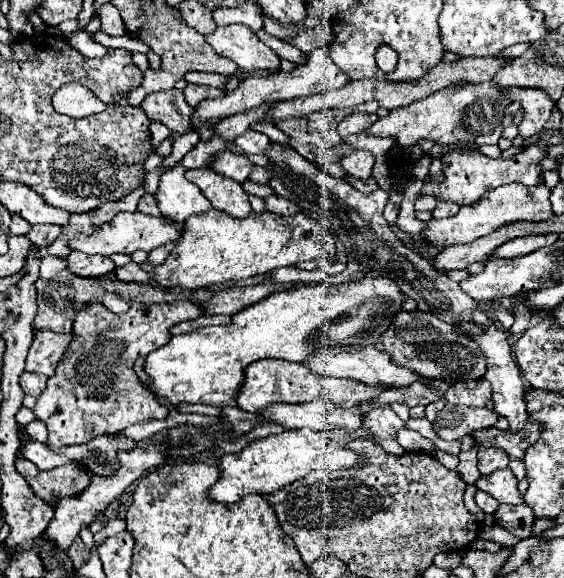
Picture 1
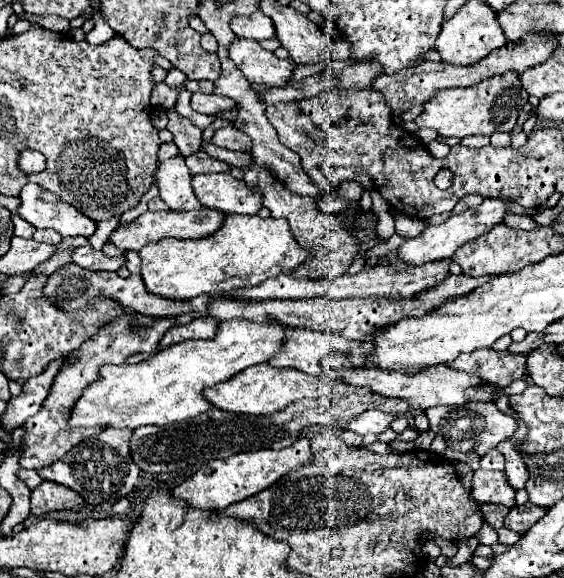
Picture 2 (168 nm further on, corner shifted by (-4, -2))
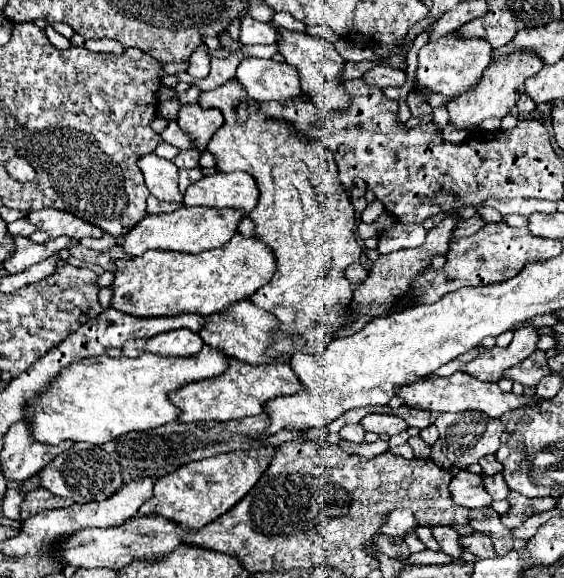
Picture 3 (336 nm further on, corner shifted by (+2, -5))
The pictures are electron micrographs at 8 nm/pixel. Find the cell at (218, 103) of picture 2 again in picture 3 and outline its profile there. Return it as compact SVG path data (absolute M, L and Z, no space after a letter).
M200 103L182 105L178 111L178 125L194 137L198 143L198 151L204 151L208 145L208 139L224 125L224 115L220 109L204 109Z

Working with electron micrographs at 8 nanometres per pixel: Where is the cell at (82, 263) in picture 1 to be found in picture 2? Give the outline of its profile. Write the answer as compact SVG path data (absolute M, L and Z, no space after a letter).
M90 244L80 246L72 252L72 262L86 268L86 270L118 270L120 266L126 266L126 256L114 256L108 258L102 252L94 250Z

